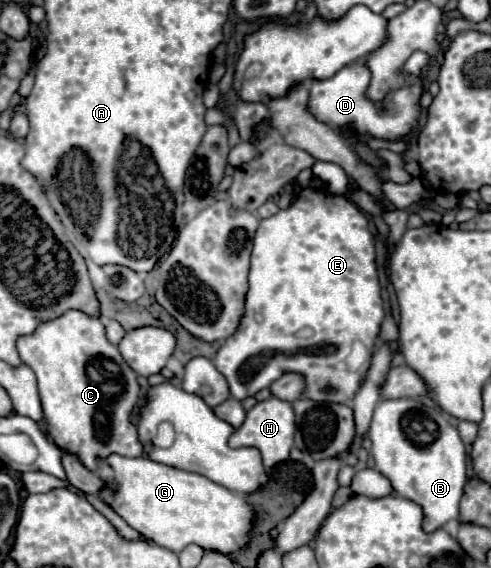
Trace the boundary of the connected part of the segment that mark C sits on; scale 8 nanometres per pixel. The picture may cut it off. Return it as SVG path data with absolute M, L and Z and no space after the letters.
M71 310L41 324L35 334L21 336L17 350L23 364L37 376L43 422L53 444L65 454L75 454L87 470L107 484L117 484L105 458L109 454L143 456L137 424L131 420L139 406L141 386L117 346L107 340L105 326L97 318Z

